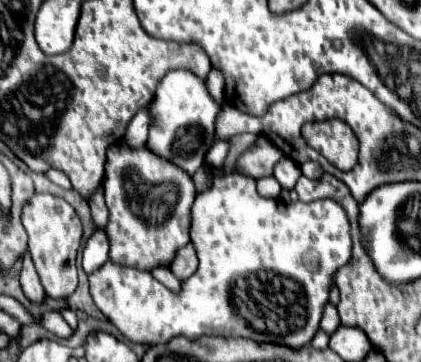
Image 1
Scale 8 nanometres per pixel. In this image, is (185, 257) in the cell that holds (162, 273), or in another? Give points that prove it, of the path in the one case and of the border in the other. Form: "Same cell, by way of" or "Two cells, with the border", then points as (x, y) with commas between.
Two cells, with the border (168, 265), (168, 267), (171, 269), (171, 272), (173, 272), (173, 274), (181, 282)

